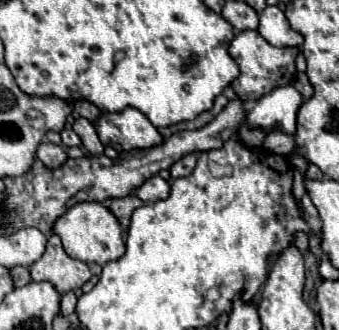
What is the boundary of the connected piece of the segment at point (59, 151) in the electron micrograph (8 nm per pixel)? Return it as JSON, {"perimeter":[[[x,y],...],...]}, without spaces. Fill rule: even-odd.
{"perimeter":[[[41,143],[37,149],[37,159],[47,167],[47,169],[57,169],[61,167],[69,157],[61,145],[53,143]]]}

